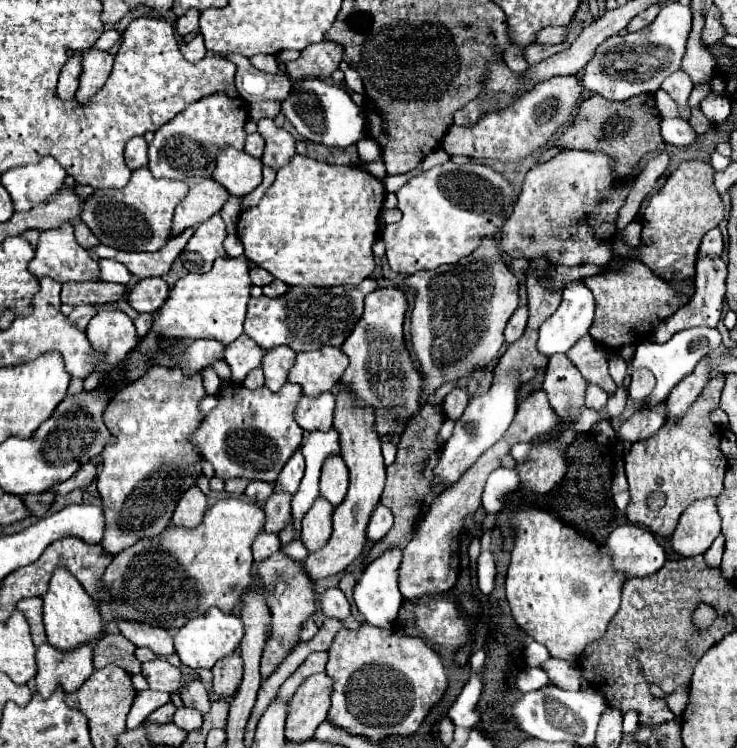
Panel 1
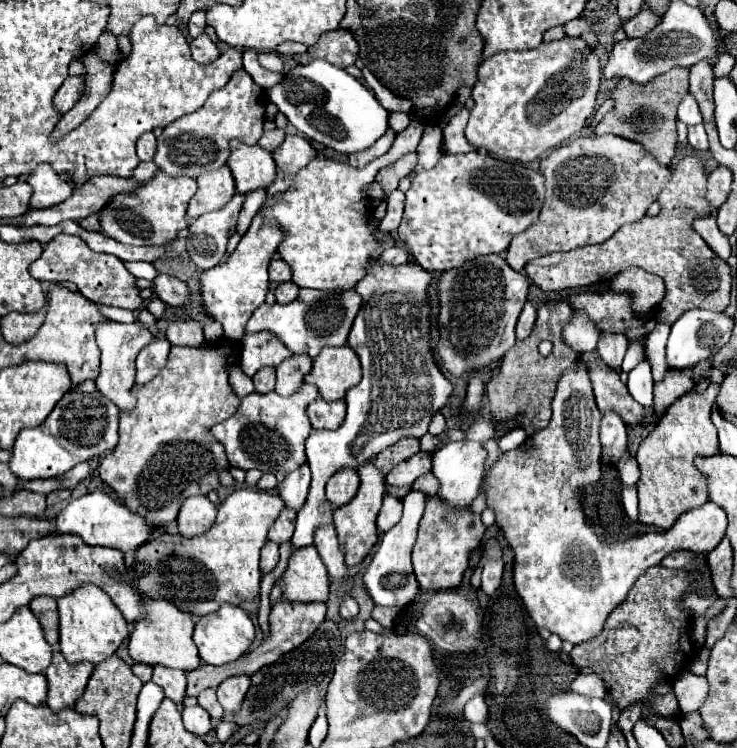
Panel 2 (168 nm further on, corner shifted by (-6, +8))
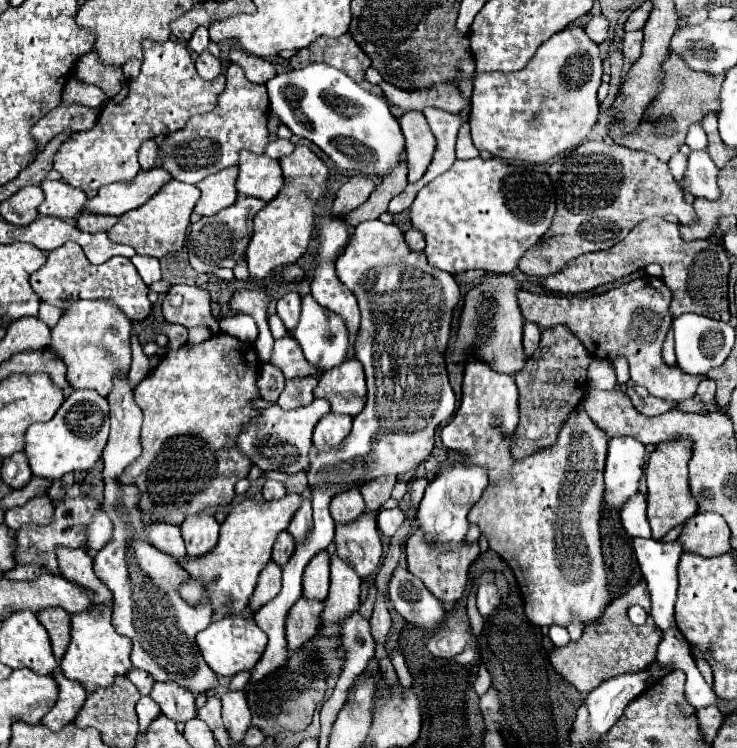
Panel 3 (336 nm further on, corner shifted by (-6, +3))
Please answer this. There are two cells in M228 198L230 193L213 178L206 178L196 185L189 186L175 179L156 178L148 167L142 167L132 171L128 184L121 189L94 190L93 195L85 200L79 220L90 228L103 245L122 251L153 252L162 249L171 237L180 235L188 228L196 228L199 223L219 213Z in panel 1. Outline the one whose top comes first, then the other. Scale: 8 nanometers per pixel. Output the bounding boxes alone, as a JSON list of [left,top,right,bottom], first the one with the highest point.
[[79,167,189,252],[171,178,230,235]]

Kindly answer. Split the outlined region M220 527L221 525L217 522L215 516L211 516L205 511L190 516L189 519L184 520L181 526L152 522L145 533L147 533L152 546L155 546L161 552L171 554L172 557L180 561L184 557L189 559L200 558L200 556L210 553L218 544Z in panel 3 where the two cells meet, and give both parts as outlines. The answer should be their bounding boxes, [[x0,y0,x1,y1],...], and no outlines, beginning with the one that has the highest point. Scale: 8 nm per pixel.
[[180,511,221,558],[145,522,187,561]]

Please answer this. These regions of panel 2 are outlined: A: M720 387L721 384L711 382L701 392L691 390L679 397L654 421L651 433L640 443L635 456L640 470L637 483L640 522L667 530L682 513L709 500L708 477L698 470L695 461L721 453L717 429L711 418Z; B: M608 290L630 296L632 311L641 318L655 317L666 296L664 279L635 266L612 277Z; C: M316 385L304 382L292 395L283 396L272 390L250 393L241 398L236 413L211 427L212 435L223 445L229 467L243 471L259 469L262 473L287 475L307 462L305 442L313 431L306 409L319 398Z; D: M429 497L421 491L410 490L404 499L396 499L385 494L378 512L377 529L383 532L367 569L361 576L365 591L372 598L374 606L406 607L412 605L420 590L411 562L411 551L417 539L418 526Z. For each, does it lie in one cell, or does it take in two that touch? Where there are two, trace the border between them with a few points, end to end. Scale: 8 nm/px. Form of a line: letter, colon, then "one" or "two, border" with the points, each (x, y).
A: one
B: one
C: one
D: two, border (401, 500), (401, 517), (396, 524), (383, 532)

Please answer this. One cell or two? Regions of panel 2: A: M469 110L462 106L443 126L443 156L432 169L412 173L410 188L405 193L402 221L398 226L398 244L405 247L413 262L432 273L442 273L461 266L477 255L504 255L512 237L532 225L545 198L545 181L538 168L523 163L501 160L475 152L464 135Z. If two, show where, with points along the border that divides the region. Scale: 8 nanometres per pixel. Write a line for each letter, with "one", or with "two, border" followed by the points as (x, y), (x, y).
A: two, border (474, 151), (458, 153), (443, 154)

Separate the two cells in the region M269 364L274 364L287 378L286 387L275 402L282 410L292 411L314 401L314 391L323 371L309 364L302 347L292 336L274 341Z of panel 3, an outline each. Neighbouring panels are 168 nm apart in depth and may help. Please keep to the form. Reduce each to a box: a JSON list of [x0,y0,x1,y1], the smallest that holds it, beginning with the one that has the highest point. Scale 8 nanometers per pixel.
[[269,336,323,380],[275,376,319,411]]

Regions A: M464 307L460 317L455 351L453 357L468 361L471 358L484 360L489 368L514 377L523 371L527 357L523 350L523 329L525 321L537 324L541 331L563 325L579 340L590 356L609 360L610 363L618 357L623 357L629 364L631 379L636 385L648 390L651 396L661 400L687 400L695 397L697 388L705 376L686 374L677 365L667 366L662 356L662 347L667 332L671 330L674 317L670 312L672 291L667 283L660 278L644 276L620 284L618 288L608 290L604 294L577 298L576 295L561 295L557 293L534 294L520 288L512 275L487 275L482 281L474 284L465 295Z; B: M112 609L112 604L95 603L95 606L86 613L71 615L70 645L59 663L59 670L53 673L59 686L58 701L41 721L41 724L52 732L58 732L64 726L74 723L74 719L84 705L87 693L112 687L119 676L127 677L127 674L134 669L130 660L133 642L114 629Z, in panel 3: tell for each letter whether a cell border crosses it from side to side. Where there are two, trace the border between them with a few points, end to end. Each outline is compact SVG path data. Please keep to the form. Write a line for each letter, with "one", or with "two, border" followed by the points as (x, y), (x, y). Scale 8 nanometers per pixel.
A: two, border (520, 288), (515, 292), (515, 297), (519, 311), (525, 320)
B: two, border (59, 670), (70, 679), (78, 682), (87, 692)

